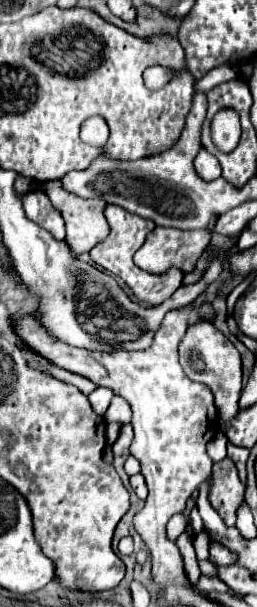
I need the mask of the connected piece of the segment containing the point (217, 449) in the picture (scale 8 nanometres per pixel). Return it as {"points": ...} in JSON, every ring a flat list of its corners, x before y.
{"points":[[217,434,215,440,211,440,211,444,207,444,207,454,211,456,213,462,219,462,225,454,225,436]]}

